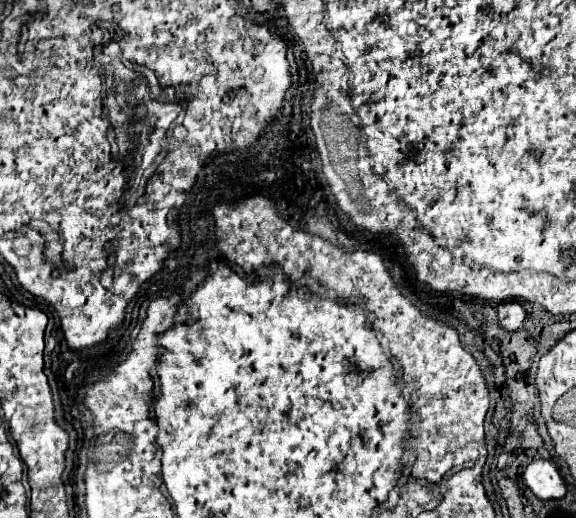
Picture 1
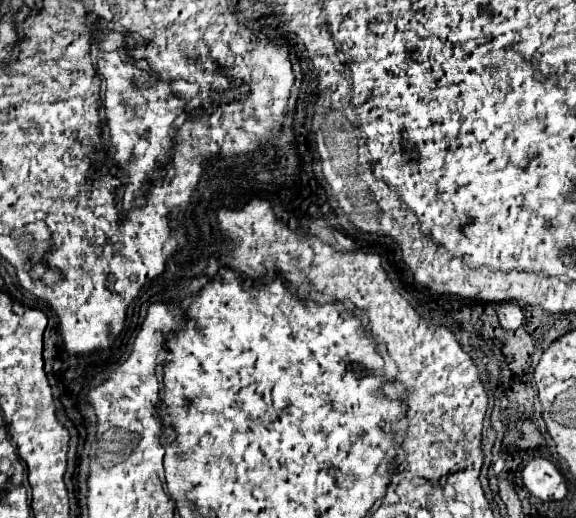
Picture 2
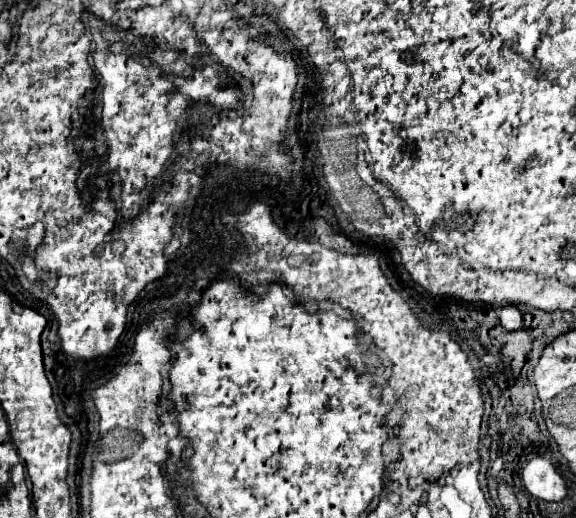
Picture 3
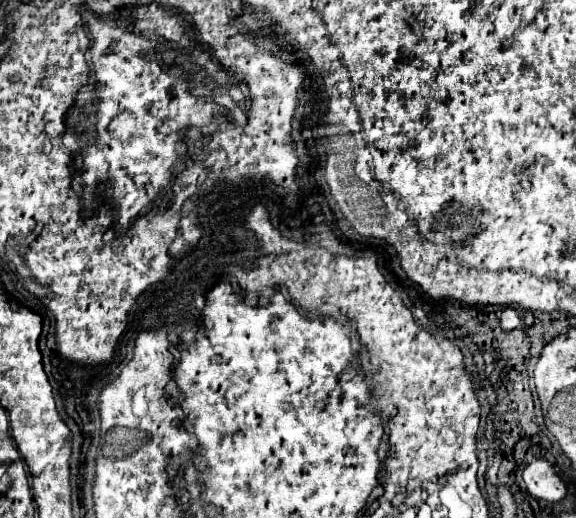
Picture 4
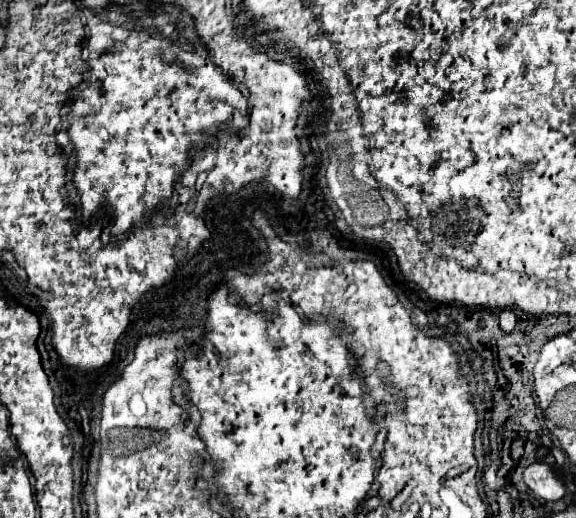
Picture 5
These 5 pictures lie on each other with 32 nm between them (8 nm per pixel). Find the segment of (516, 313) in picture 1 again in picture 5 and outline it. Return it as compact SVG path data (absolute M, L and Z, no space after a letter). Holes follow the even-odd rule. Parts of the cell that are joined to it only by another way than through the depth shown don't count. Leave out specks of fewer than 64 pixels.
M502 310L500 312L500 328L504 332L512 332L516 324L518 324L518 316L514 310Z

